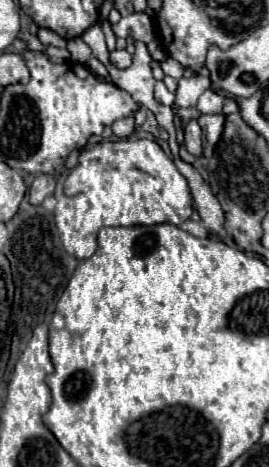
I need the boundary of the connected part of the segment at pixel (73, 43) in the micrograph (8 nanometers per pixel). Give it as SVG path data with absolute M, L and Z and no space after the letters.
M72 38L72 40L68 40L68 50L70 50L74 62L84 64L84 62L90 58L90 48L82 42L82 38Z

